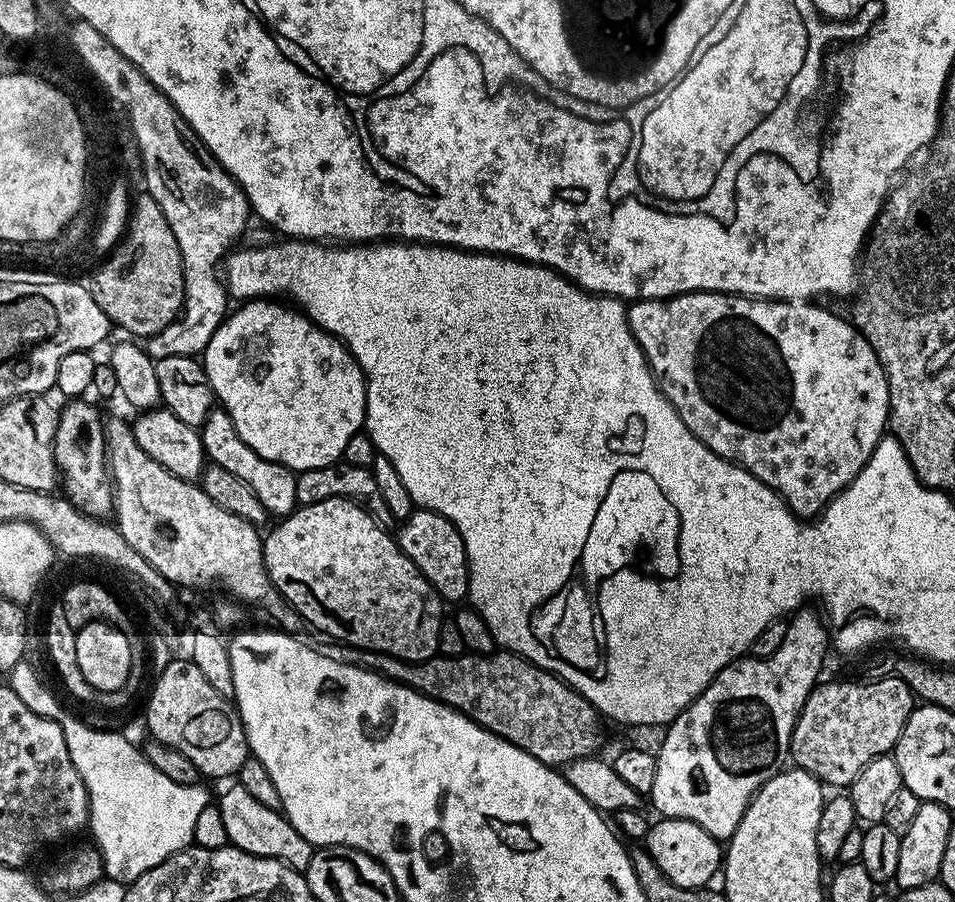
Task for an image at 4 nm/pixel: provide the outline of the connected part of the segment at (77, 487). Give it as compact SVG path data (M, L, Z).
M76 398L63 409L59 409L56 417L56 433L52 439L52 453L56 459L59 479L62 481L63 495L70 503L84 512L87 516L108 518L114 512L114 485L112 474L108 466L108 441L106 439L106 420L100 417L100 412L92 404L87 404L87 399Z

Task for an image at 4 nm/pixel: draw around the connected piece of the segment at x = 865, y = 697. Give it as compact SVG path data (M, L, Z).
M895 674L869 684L824 683L817 683L796 717L790 760L795 767L817 776L825 786L850 786L862 774L866 762L889 755L895 749L912 713L914 693Z

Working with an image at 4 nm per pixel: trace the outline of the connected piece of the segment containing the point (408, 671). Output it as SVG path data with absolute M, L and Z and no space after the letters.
M320 638L320 641L315 641L314 647L318 650L318 654L326 654L326 658L334 658L338 662L346 662L376 672L379 676L385 676L387 680L404 684L423 696L429 696L440 700L443 704L448 704L451 708L456 708L462 715L470 717L476 724L493 732L495 736L501 736L506 742L526 750L543 764L565 766L575 759L595 757L604 744L604 732L600 729L602 717L595 706L585 696L574 691L564 680L559 680L554 673L547 672L537 664L531 664L529 660L525 660L523 656L517 656L515 652L497 650L490 656L437 654L430 660L406 662L402 658L394 658L385 652L356 648L352 644L337 642L331 638Z

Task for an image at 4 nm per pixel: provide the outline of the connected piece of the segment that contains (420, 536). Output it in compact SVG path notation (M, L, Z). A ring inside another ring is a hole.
M414 510L410 515L403 517L401 524L404 525L401 526L400 533L397 531L394 536L396 543L406 554L406 558L410 558L414 566L418 566L426 582L434 586L440 599L452 606L467 601L470 586L468 555L462 542L462 534L458 534L454 522L437 512Z

